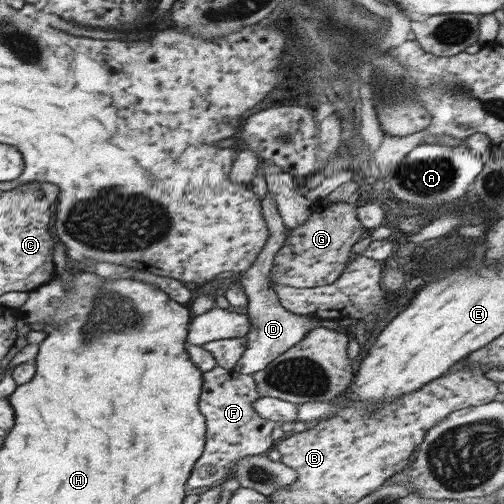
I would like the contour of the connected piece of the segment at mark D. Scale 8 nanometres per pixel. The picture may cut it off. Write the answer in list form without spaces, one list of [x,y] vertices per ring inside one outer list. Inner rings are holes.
[[[268,191],[267,196],[262,200],[262,209],[271,231],[271,238],[269,238],[269,242],[267,242],[258,260],[254,262],[254,266],[251,266],[241,276],[242,285],[245,287],[247,296],[249,296],[248,314],[252,318],[252,329],[246,337],[249,341],[248,349],[237,363],[234,371],[245,375],[259,374],[259,372],[265,370],[278,356],[293,348],[305,336],[308,330],[311,330],[313,326],[319,326],[320,321],[320,319],[314,321],[314,316],[291,313],[281,305],[280,296],[271,282],[271,272],[275,269],[275,256],[281,251],[281,248],[284,248],[288,241],[285,232],[287,232],[289,227],[284,223],[273,194],[270,191]]]

